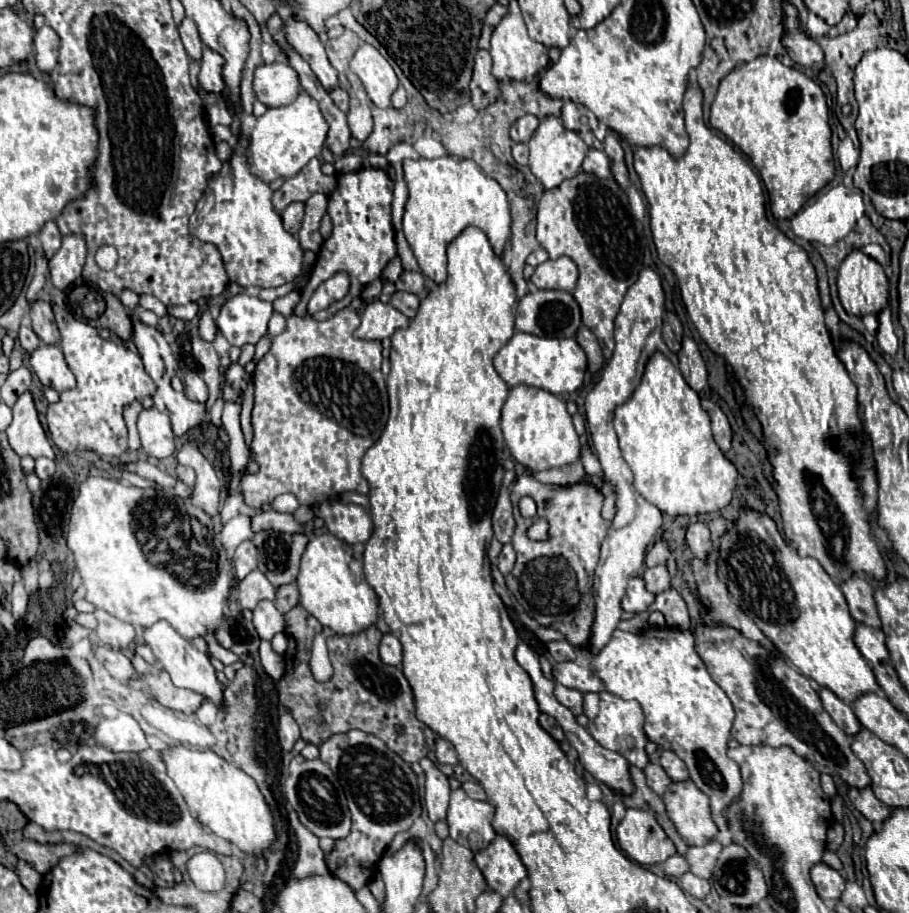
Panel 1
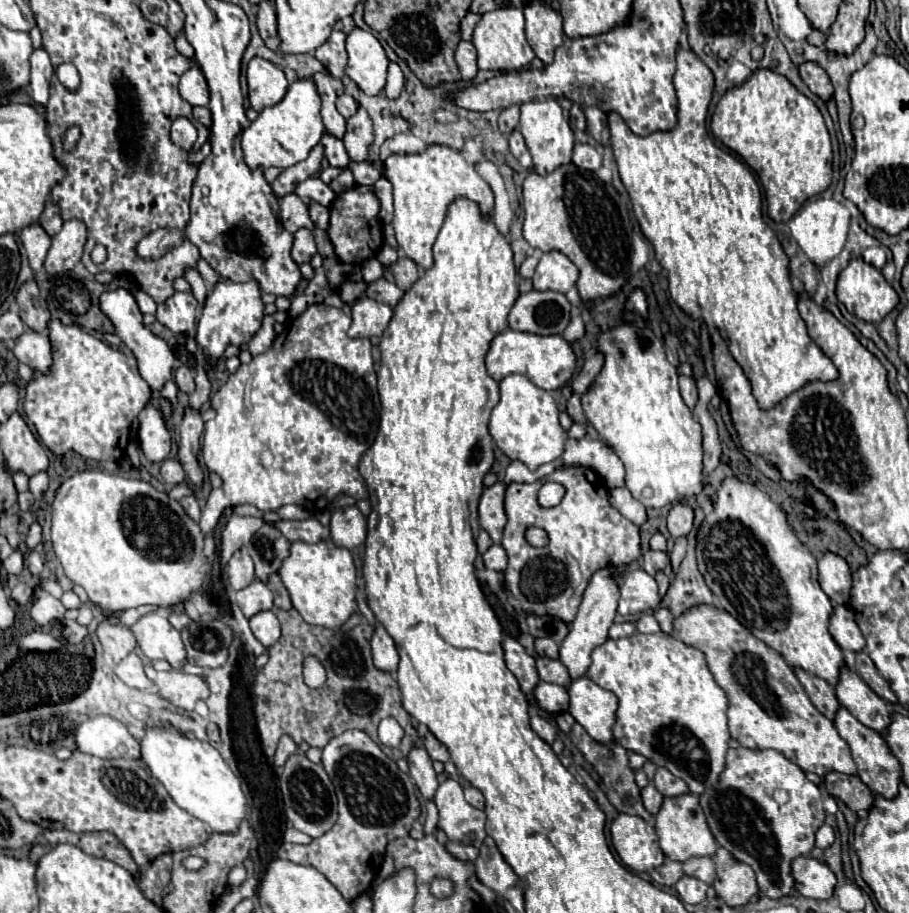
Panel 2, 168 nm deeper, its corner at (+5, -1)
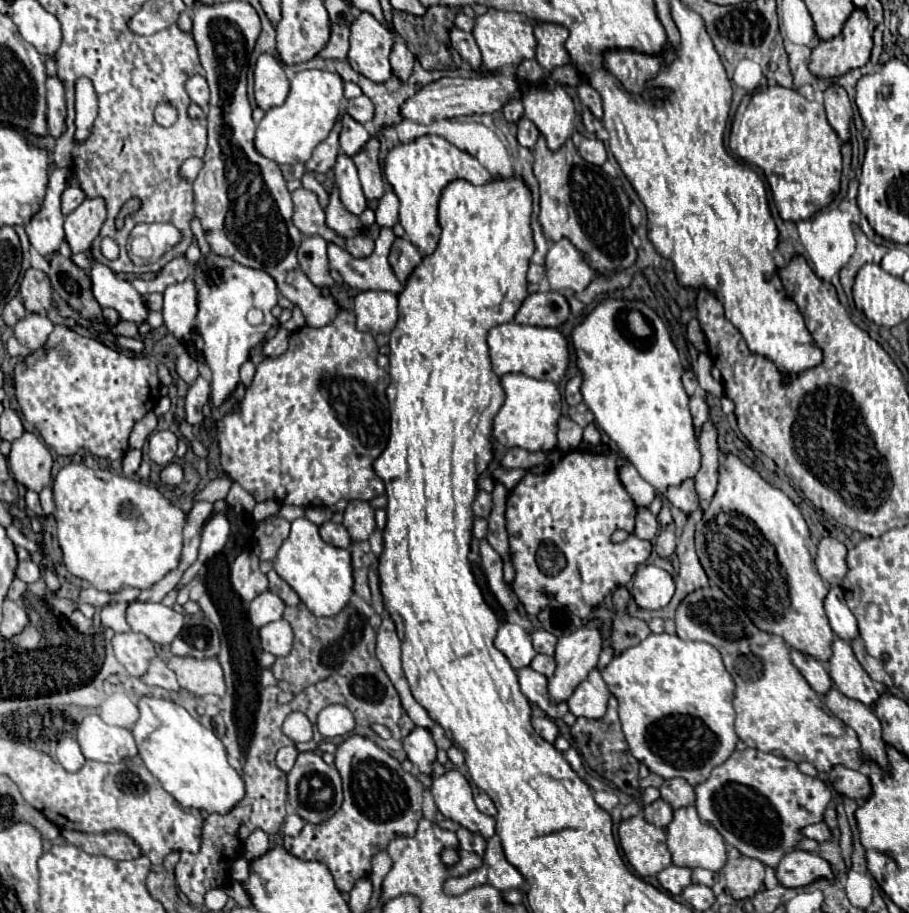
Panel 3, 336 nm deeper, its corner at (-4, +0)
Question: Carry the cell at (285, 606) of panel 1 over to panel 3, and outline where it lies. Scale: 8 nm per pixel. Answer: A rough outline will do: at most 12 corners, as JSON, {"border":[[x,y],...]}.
{"border":[[275,570],[269,576],[269,590],[287,606],[301,602],[295,590]]}

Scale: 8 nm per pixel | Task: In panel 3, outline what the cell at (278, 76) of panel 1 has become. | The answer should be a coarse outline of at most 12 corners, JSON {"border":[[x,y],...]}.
{"border":[[271,54],[255,66],[255,102],[281,106],[289,78]]}

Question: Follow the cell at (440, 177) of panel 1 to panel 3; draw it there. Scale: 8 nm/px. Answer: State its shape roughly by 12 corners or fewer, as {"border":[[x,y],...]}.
{"border":[[445,138],[391,148],[385,178],[399,222],[423,252],[439,244],[441,190],[493,180]]}

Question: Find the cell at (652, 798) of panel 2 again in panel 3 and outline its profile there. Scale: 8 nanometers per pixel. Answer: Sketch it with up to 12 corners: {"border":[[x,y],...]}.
{"border":[[665,800],[645,806],[645,820],[665,828],[673,808]]}

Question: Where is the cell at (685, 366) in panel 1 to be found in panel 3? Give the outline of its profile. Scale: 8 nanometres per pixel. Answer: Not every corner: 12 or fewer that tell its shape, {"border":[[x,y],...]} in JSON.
{"border":[[691,396],[689,406],[697,434],[709,418],[705,398]]}

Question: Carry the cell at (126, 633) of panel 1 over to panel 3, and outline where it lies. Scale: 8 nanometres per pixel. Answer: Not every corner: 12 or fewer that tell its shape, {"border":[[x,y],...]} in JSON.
{"border":[[137,632],[113,636],[115,658],[141,676],[155,656],[153,642]]}

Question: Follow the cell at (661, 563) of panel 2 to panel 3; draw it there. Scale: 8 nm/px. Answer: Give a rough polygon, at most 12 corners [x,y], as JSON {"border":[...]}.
{"border":[[673,524],[663,528],[655,540],[655,552],[669,558],[677,546]]}

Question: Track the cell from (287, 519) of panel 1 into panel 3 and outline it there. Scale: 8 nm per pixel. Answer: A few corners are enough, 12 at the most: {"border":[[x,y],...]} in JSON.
{"border":[[321,524],[319,534],[327,544],[349,548],[351,538],[343,524]]}

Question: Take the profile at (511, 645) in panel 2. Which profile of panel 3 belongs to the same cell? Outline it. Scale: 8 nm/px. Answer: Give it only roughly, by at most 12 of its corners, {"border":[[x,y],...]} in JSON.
{"border":[[501,624],[495,646],[515,672],[537,656],[519,624]]}

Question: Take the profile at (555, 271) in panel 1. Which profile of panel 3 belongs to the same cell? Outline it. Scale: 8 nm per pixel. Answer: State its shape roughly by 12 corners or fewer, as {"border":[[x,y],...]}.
{"border":[[567,238],[551,244],[551,290],[583,292],[595,276]]}

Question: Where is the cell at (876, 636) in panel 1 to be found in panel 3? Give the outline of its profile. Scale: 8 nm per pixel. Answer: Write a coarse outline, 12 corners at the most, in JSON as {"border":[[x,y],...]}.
{"border":[[829,588],[825,612],[833,632],[843,640],[859,636],[843,588]]}

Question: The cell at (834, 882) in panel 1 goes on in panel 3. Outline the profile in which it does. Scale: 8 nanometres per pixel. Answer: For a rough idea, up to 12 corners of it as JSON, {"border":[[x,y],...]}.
{"border":[[789,852],[777,868],[779,882],[801,888],[833,876],[819,854]]}

